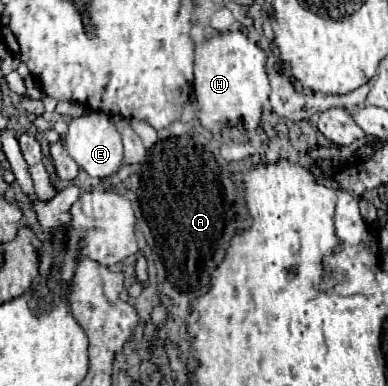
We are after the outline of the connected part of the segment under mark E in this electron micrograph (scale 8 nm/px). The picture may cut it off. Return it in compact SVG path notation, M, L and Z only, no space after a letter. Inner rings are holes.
M91 112L87 116L73 118L67 132L67 146L65 150L69 156L91 176L91 178L105 178L115 174L123 164L123 144L121 134L113 126L111 118L103 112Z

